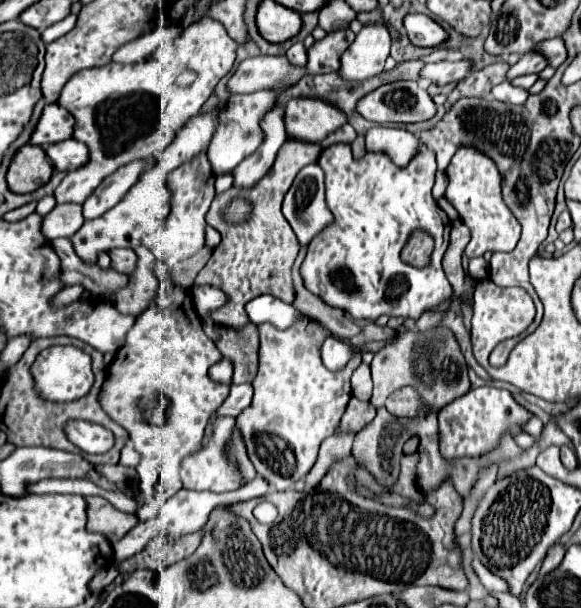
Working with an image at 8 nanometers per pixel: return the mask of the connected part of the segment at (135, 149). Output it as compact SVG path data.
M205 17L189 25L183 31L183 35L173 43L161 45L153 53L153 57L145 63L139 63L139 65L109 63L103 67L93 67L93 69L75 73L65 83L65 89L61 91L61 97L57 103L77 119L73 139L83 141L89 147L89 163L65 175L61 185L55 189L55 201L83 203L93 193L93 189L105 177L115 173L121 165L161 153L173 141L177 129L181 129L189 117L201 111L203 103L211 97L215 85L231 71L235 63L235 51L237 51L237 43L227 35L225 27L219 21Z

